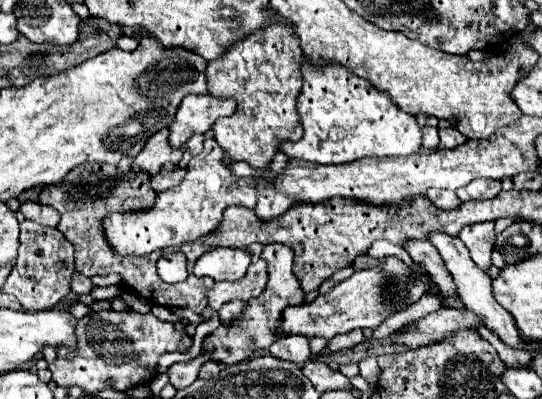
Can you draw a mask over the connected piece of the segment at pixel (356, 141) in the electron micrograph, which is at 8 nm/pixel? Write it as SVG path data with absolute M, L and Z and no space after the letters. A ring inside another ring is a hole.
M302 55L302 91L296 101L296 109L300 115L300 125L304 129L302 139L298 141L284 141L280 143L280 151L288 157L298 157L312 163L350 163L362 157L398 157L398 155L412 155L422 145L422 133L416 125L416 117L400 111L384 91L376 91L372 83L360 79L348 67L340 63L326 63L316 65L306 55Z

